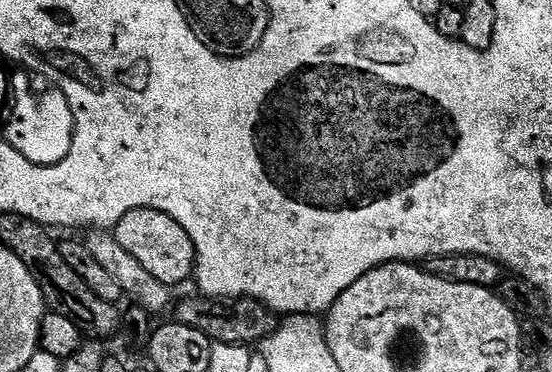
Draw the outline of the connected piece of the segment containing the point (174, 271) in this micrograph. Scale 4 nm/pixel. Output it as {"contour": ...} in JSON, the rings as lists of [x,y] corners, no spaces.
{"contour":[[[134,208],[134,212],[126,212],[126,216],[118,220],[114,233],[118,244],[122,244],[122,248],[126,248],[126,252],[130,252],[130,256],[134,256],[134,260],[138,260],[138,264],[142,264],[142,268],[150,272],[150,276],[162,280],[162,284],[177,288],[187,278],[189,281],[193,277],[196,269],[194,244],[186,228],[182,228],[182,224],[178,224],[178,220],[174,220],[166,212]]]}

